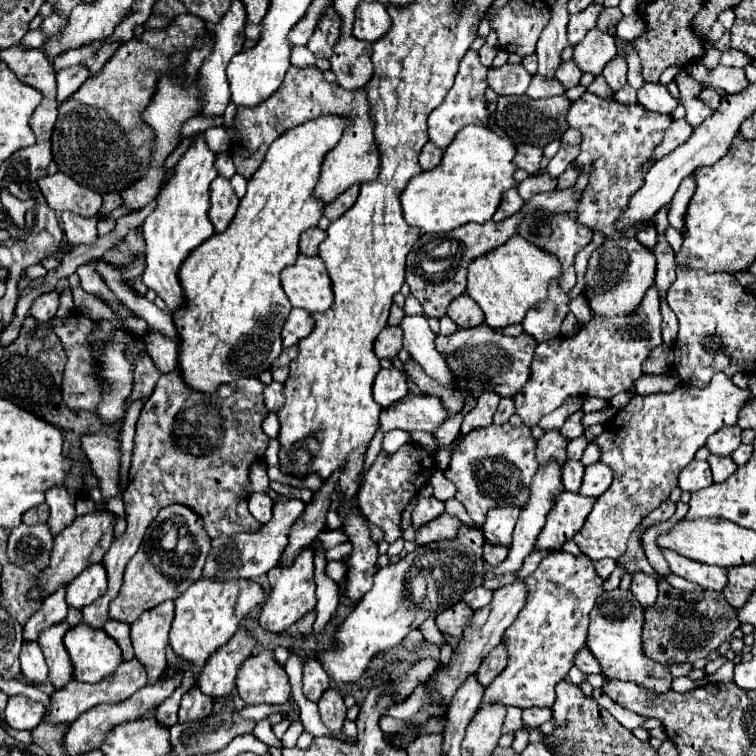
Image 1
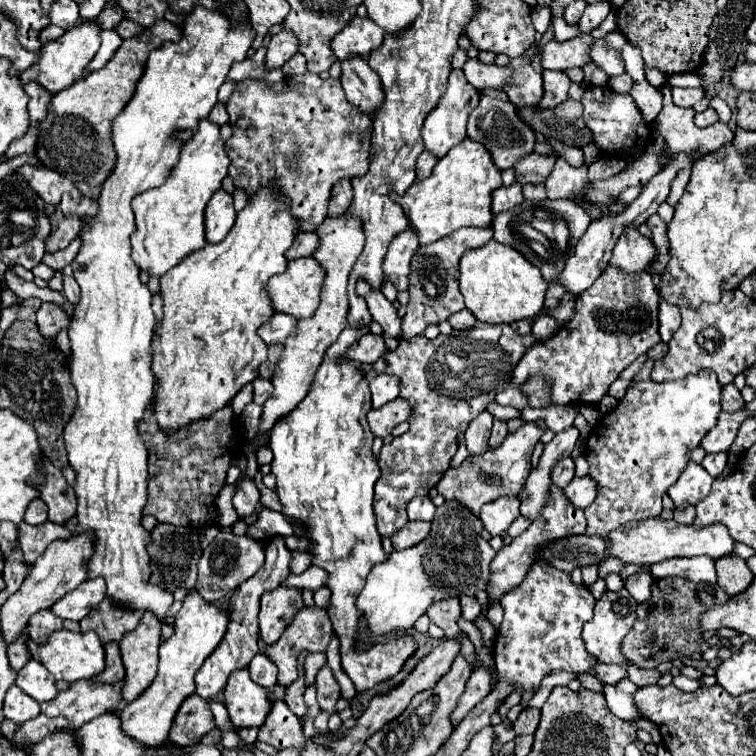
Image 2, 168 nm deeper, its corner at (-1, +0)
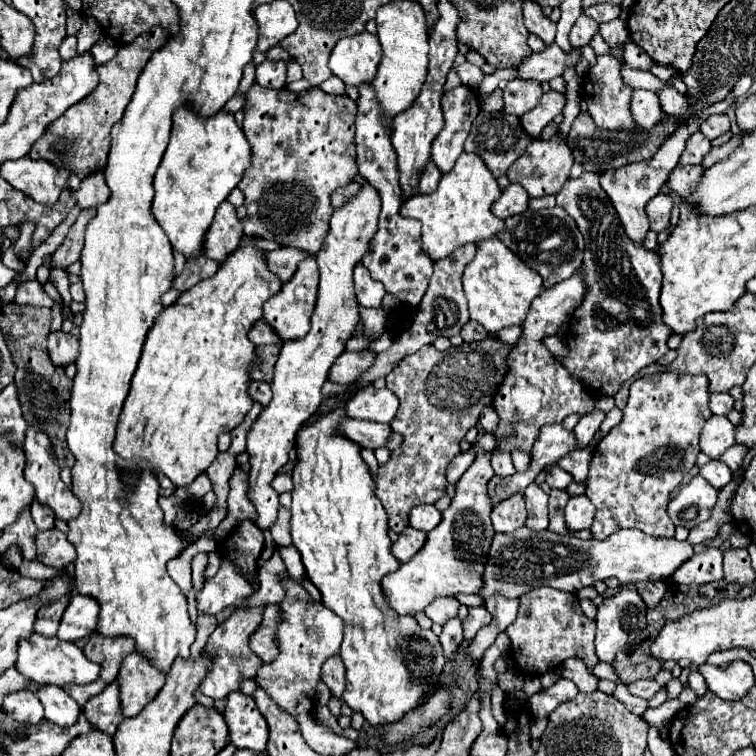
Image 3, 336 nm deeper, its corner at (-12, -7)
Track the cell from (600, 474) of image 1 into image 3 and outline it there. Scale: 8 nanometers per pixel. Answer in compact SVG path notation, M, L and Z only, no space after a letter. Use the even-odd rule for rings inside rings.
M582 494L582 496L570 496L566 504L566 524L572 532L590 528L594 522L596 506L592 506L592 500Z

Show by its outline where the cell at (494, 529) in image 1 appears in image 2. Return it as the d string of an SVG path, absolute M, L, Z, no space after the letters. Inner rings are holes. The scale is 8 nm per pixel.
M515 495L499 497L491 503L485 503L479 517L491 535L501 535L519 517L519 505L519 497Z

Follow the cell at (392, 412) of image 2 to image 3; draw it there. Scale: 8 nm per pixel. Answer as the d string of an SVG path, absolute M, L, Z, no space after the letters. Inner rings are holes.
M348 418L342 422L340 432L354 440L360 442L362 448L380 448L390 442L390 436L394 430L390 430L390 424L378 424L378 422L368 422L368 420L352 420Z

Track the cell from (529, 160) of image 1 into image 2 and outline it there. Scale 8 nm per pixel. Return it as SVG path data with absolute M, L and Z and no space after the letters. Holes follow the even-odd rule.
M485 95L481 97L479 105L469 115L467 137L479 141L481 145L485 145L485 149L493 157L493 163L497 167L501 167L501 169L513 167L515 161L529 155L533 151L533 147L535 147L533 129L527 123L521 121L517 109L509 101L501 101L501 99L493 99L493 97L485 97Z

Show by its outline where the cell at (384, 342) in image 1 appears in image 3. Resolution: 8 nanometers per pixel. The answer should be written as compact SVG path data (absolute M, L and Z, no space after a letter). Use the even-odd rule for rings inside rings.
M370 350L344 352L330 368L328 380L336 382L336 384L352 384L358 380L360 374L364 374L364 370L368 370L368 366L372 366L374 358L376 358L376 354Z

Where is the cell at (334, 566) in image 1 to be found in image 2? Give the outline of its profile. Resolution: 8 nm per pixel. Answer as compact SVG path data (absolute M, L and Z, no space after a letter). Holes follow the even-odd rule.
M309 567L305 573L301 575L289 575L285 581L281 581L281 585L287 585L287 587L307 587L311 591L317 591L319 587L325 585L325 573L319 569L319 567Z

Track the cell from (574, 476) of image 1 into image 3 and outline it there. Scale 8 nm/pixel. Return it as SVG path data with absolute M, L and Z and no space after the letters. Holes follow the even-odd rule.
M552 466L550 474L546 476L546 482L550 484L550 488L566 490L566 488L568 488L568 484L572 482L572 474L568 474L566 470L562 470L560 466Z

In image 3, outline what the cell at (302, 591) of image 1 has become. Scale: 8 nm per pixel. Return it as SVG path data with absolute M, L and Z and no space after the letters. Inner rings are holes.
M268 604L264 610L264 620L250 640L252 652L256 652L264 662L272 662L280 648L276 646L276 626L280 624L280 606Z

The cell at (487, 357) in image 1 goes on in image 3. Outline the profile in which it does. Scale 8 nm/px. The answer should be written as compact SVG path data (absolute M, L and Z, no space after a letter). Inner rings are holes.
M486 336L480 342L464 342L458 348L450 346L446 352L424 346L404 358L386 376L386 388L400 400L400 408L390 426L404 436L404 444L380 466L374 480L376 496L388 514L388 526L396 534L408 526L408 514L414 506L434 504L446 494L448 464L460 454L464 434L478 424L482 410L492 404L500 382L508 374L510 352L512 346L500 342L496 336Z

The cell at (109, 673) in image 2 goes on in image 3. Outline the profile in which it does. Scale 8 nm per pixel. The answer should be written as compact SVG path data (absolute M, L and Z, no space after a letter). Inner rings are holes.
M118 680L110 682L100 694L92 696L84 706L84 714L88 720L102 732L114 734L118 724L124 720L120 710L120 686Z

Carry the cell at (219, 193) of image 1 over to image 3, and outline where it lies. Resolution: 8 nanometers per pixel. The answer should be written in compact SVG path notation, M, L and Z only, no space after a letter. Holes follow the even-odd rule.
M226 200L218 206L214 222L210 224L204 240L204 256L222 262L230 252L234 252L244 238L242 222L236 216L236 208Z

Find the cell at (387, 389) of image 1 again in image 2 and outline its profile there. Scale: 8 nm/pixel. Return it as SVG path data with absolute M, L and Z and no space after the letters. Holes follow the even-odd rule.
M369 371L365 373L365 381L369 383L371 389L371 405L375 409L395 401L399 397L399 387L397 387L397 379L393 379L393 375L385 375L385 373L375 373Z

